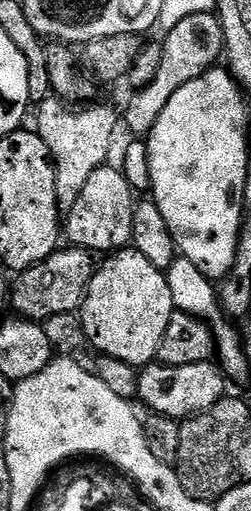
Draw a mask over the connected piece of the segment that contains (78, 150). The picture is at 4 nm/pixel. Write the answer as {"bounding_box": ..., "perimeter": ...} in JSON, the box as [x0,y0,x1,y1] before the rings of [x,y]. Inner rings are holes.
{"bounding_box":[35,96,119,212],"perimeter":[[[50,96],[37,110],[35,133],[47,144],[57,167],[57,209],[67,212],[75,204],[83,184],[100,166],[110,161],[109,149],[113,146],[113,133],[119,126],[119,114],[109,106],[89,106],[86,110],[68,110],[66,103],[56,96]]]}

